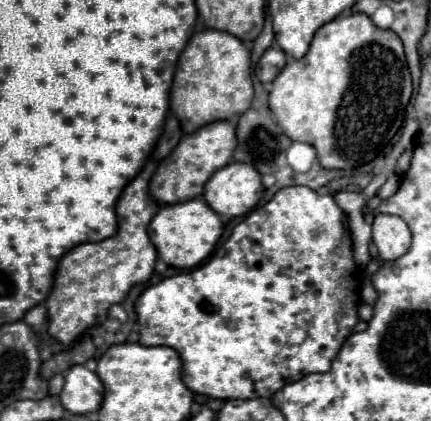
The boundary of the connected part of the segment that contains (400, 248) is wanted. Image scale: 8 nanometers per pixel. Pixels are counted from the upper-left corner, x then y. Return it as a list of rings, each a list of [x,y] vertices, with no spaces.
[[[376,214],[372,222],[372,238],[378,246],[378,256],[384,262],[398,260],[410,250],[412,244],[412,234],[404,220],[388,214]]]

